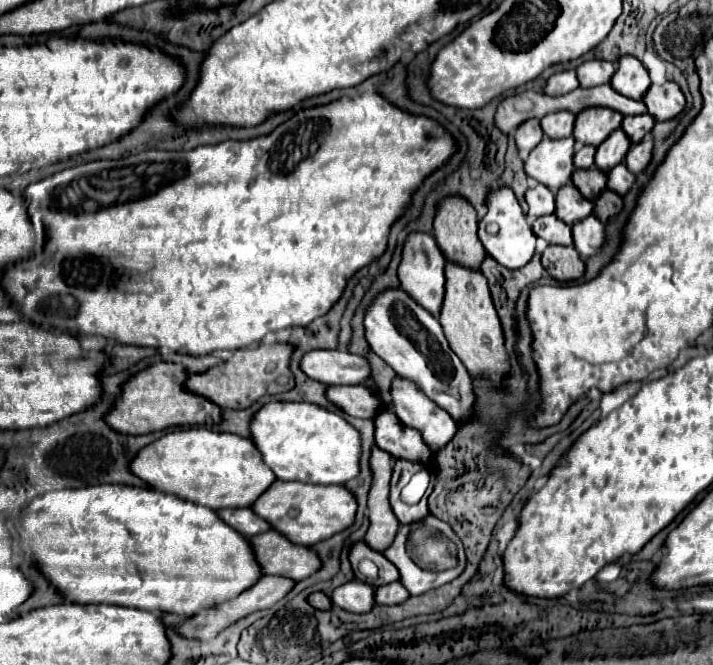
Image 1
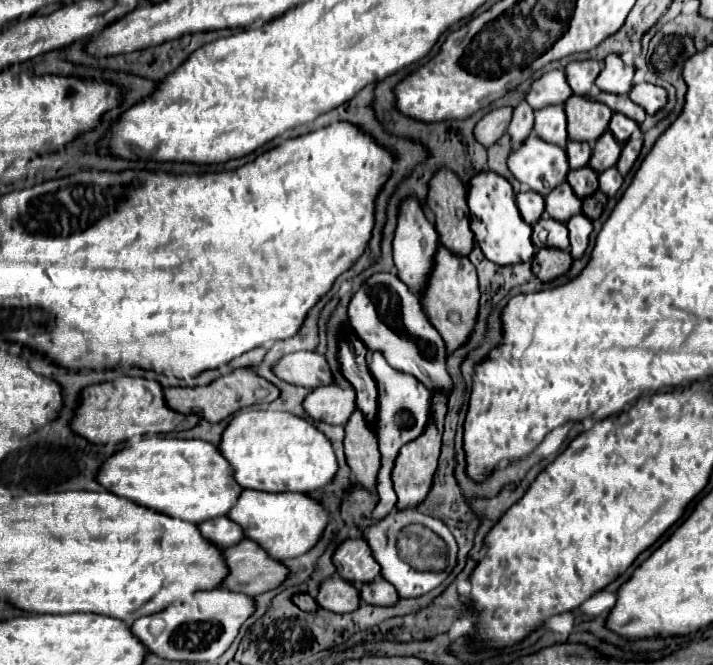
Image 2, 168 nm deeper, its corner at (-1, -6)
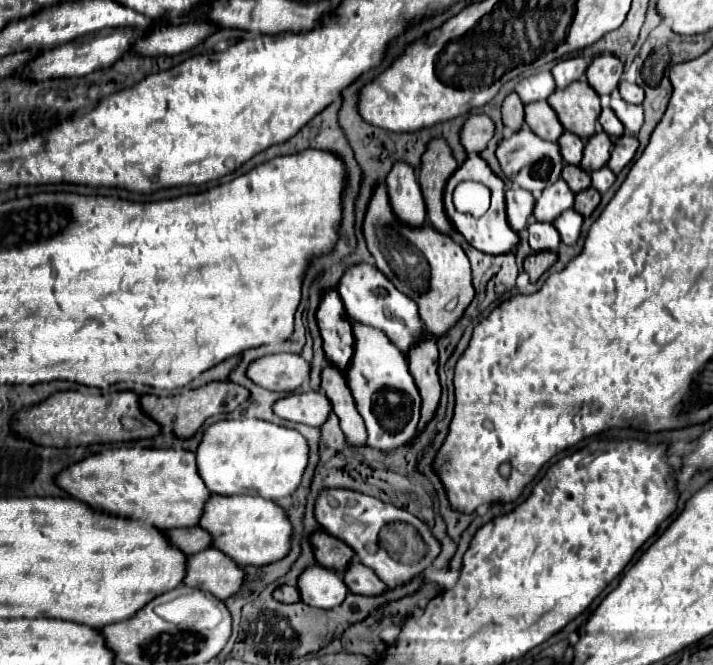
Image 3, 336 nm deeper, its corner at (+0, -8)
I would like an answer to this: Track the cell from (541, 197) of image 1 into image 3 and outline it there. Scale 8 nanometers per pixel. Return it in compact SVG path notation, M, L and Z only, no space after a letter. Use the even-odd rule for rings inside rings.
M507 190L505 192L505 214L507 222L515 232L525 228L527 218L533 214L533 196L527 190Z

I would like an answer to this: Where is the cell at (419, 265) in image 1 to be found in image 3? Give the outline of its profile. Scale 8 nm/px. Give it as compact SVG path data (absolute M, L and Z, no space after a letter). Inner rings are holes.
M397 162L387 174L385 182L387 182L393 212L399 214L399 220L409 226L423 226L425 202L421 196L415 170L411 170L407 162Z

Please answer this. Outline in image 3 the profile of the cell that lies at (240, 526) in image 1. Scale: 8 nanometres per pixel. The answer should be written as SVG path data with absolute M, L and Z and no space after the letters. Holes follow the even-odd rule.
M191 526L191 528L177 528L177 530L163 530L163 534L169 538L169 542L183 550L183 554L197 554L199 550L209 548L211 538L209 534L199 528L199 526Z

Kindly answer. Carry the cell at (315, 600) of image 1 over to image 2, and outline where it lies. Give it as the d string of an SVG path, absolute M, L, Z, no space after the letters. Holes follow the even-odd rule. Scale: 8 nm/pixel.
M296 594L292 600L294 600L294 604L296 604L298 608L302 608L304 612L316 612L316 608L318 608L316 600L314 600L310 594Z

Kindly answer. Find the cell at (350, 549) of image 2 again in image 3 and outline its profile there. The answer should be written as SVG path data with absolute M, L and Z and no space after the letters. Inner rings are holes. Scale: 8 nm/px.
M323 530L313 532L309 542L311 542L311 548L313 548L315 560L325 568L335 568L335 570L343 572L353 558L353 550L347 544L329 536Z

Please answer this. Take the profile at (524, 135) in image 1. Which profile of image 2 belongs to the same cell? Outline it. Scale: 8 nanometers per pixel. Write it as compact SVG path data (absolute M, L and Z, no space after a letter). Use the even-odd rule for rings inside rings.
M522 102L514 108L514 116L508 128L514 148L520 148L520 144L524 144L524 140L532 134L532 130L534 130L534 110L530 108L528 102Z

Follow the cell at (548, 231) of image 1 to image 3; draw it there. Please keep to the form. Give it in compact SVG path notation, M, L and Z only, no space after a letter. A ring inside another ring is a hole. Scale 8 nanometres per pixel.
M533 222L531 226L527 226L529 232L529 246L535 252L541 250L557 250L559 248L559 232L555 230L553 224L543 224L543 222Z

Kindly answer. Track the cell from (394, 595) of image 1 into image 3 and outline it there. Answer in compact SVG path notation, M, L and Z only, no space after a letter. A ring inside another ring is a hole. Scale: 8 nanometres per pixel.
M355 558L353 566L349 566L347 572L343 574L343 580L351 592L363 594L363 596L367 596L367 594L377 596L387 590L387 586L383 586L383 582L377 578L377 574L371 568L363 566L357 558Z

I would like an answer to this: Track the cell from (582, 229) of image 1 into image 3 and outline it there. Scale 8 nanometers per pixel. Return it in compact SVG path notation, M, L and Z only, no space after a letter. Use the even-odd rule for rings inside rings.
M565 210L565 212L553 222L553 226L555 226L555 228L559 230L559 234L561 234L561 242L563 242L563 244L569 244L569 246L573 246L573 244L577 242L579 232L581 232L581 224L583 224L583 218L581 218L581 214L575 212L575 210Z

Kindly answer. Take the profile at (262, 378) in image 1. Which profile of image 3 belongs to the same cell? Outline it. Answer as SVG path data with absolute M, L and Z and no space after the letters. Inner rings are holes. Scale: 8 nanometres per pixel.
M209 382L197 390L189 390L183 396L173 396L173 398L153 398L153 396L145 396L141 398L141 408L147 416L151 416L165 432L175 434L179 440L185 440L189 436L193 436L205 418L215 416L215 414L223 414L223 412L231 412L235 406L243 404L247 400L249 392L233 382Z

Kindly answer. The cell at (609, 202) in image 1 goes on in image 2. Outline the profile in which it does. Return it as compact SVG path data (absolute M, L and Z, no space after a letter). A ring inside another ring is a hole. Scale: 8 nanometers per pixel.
M594 192L592 196L588 196L588 198L584 200L584 208L582 208L584 216L588 216L590 220L600 218L600 214L602 214L606 202L608 202L608 196L604 196L602 192Z

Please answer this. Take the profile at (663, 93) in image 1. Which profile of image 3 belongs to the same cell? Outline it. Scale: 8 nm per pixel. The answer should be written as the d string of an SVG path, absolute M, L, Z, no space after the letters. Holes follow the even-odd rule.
M621 80L619 94L621 94L621 98L625 102L631 102L631 104L641 104L643 102L643 90L637 84L631 84L631 82Z

